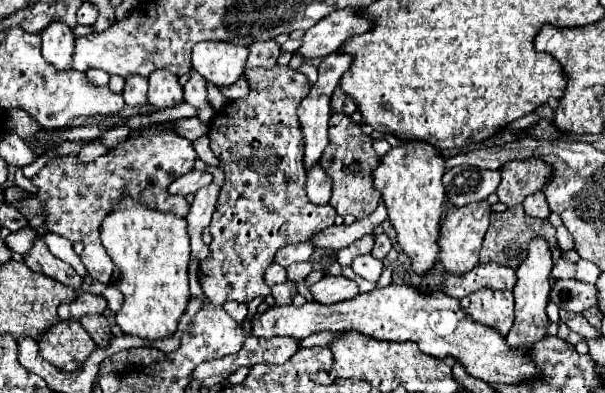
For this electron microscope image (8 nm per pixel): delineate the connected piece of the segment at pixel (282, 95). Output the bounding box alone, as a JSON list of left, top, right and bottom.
[200,67,336,305]

